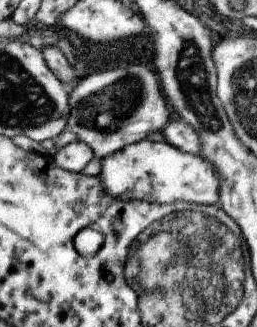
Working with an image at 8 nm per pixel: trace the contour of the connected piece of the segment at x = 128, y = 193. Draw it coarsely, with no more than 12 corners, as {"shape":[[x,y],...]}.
{"shape":[[166,141],[101,159],[121,201],[218,204],[215,167]]}

